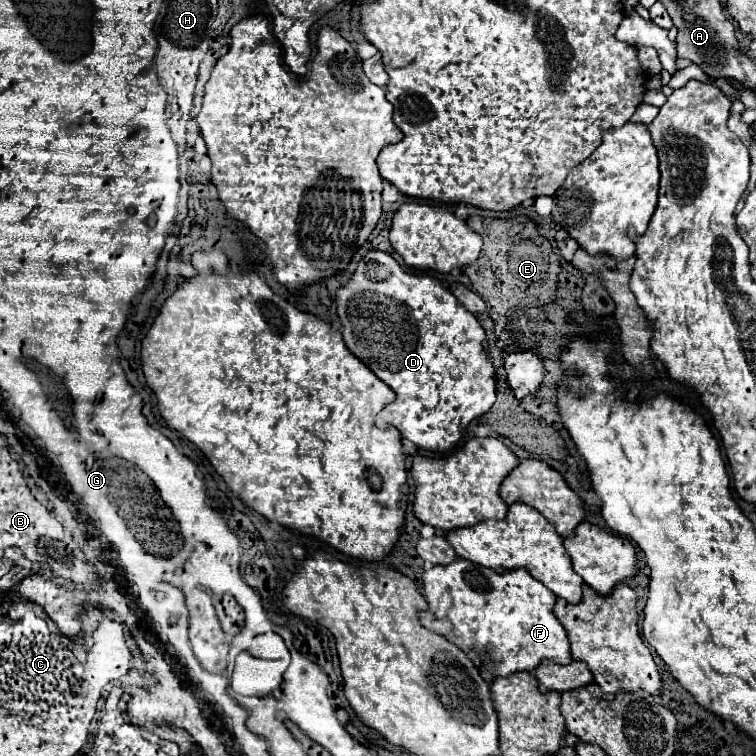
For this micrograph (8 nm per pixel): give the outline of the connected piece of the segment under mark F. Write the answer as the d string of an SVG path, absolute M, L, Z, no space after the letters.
M456 558L448 566L434 566L426 570L422 588L430 606L428 612L420 614L422 624L434 634L444 636L448 642L454 642L474 662L488 684L498 676L510 676L514 672L534 672L542 660L552 660L556 664L572 662L566 630L560 626L558 618L552 612L556 596L542 582L534 580L524 568L498 574L490 568Z

